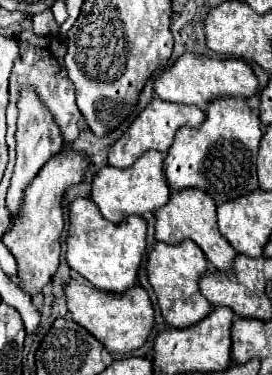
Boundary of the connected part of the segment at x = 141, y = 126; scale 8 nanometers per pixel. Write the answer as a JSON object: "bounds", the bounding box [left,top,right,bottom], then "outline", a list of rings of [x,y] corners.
{"bounds":[109,98,205,168],"outline":[[[155,98],[129,126],[129,130],[123,134],[121,140],[117,140],[111,150],[109,150],[109,164],[115,168],[129,168],[139,156],[143,156],[149,150],[157,152],[167,152],[175,140],[175,134],[183,126],[201,126],[205,122],[205,112],[199,110],[197,106],[183,106],[183,104],[173,104]]]}

